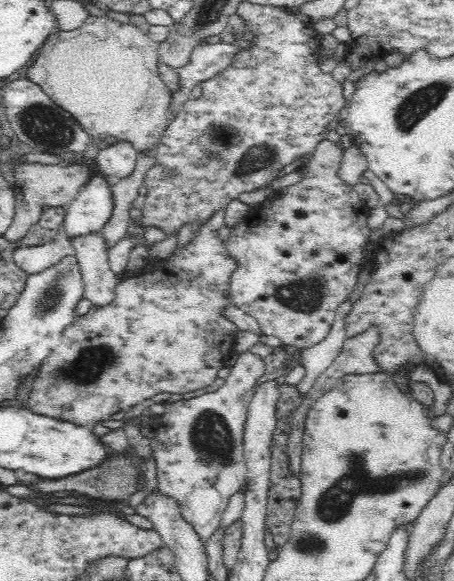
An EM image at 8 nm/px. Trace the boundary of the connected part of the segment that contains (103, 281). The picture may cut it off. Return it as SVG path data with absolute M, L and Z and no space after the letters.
M98 233L82 234L70 238L70 243L74 247L73 255L76 257L77 264L80 268L83 292L82 297L90 301L90 305L100 307L110 303L114 297L114 286L118 283L119 277L112 272L106 261L106 246L102 235Z

